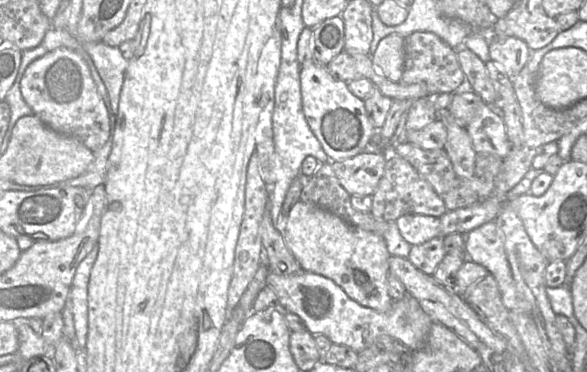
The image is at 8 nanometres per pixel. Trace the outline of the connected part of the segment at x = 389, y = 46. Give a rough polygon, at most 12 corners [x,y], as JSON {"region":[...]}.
{"region":[[384,37],[371,56],[391,82],[403,73],[404,39]]}

